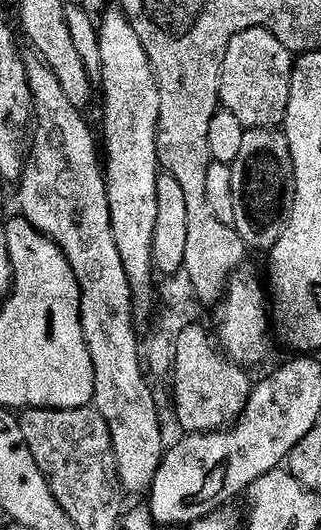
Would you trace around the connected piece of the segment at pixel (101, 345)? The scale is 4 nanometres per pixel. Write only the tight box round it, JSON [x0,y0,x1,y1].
[19,52,165,495]

